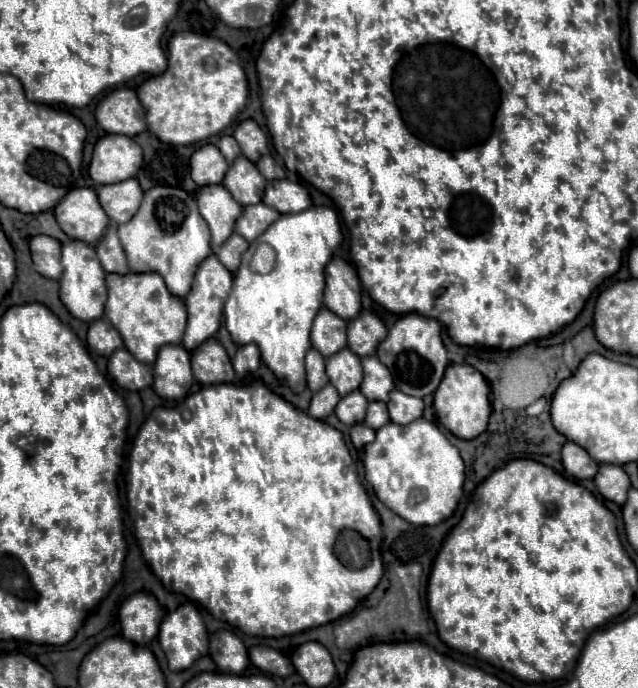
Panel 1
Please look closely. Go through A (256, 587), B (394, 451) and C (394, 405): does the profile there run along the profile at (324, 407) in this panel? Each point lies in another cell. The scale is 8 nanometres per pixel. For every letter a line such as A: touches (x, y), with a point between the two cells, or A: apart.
A: touches (314, 417)
B: apart
C: apart

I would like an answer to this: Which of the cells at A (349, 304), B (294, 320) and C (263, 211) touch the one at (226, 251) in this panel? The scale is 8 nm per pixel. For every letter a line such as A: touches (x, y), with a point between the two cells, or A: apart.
A: apart
B: touches (240, 258)
C: touches (242, 236)

